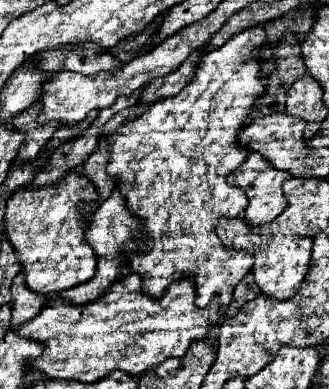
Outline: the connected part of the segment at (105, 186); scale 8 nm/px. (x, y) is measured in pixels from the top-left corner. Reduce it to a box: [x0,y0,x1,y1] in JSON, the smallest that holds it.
[82,137,114,202]

